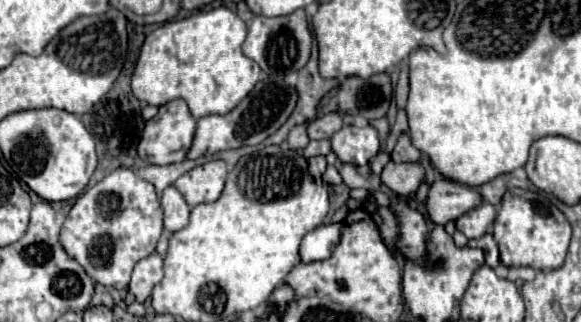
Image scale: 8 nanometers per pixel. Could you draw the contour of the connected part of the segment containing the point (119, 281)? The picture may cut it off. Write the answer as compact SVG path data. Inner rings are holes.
M120 167L76 199L62 225L60 243L94 281L104 287L126 289L136 261L156 249L164 229L162 219L164 213L154 185L138 177L134 169Z

